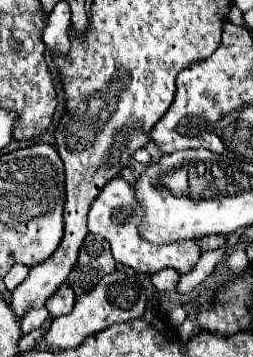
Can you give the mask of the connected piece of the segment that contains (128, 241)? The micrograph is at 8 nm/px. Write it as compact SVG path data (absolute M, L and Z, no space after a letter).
M116 177L116 179L112 179L112 183L108 183L100 191L96 201L92 203L90 213L88 213L88 229L92 233L104 237L110 243L110 249L112 249L116 263L130 267L138 273L156 273L156 271L166 269L166 267L172 267L180 275L186 275L188 271L192 271L196 267L200 255L202 255L198 239L168 243L168 245L148 243L138 233L138 225L140 225L142 217L144 217L144 211L142 211L140 203L136 201L136 191L134 191L132 183L128 183L122 177Z

